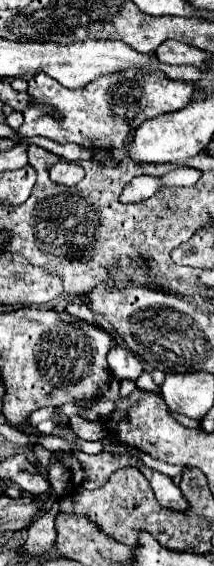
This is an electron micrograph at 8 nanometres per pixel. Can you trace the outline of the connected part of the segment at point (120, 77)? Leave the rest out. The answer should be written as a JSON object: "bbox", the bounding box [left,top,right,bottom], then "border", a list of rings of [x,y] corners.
{"bbox":[19,71,193,149],"border":[[[121,71],[83,89],[65,89],[49,75],[37,73],[29,79],[29,93],[45,107],[61,111],[63,119],[55,119],[45,109],[29,107],[23,111],[25,123],[19,127],[21,137],[43,135],[57,143],[77,143],[87,149],[121,149],[127,145],[131,131],[135,131],[145,119],[153,119],[163,113],[179,111],[191,101],[193,87],[183,81],[163,79],[159,73],[149,71]]]}

